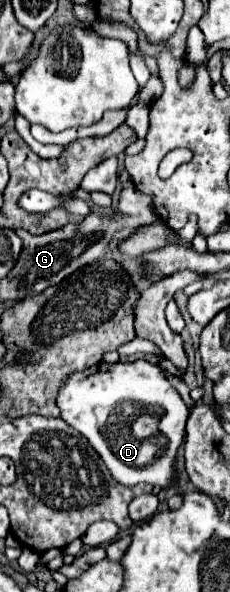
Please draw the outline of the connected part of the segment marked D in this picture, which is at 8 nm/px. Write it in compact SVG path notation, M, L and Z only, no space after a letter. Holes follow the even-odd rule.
M138 359L134 363L98 363L86 371L74 371L60 387L56 405L60 409L60 417L78 433L82 433L96 453L104 459L112 477L126 487L134 487L138 483L150 483L168 487L176 483L176 451L184 441L184 427L188 419L188 407L178 395L178 391L164 377L160 367ZM138 407L144 407L144 413L138 413Z

